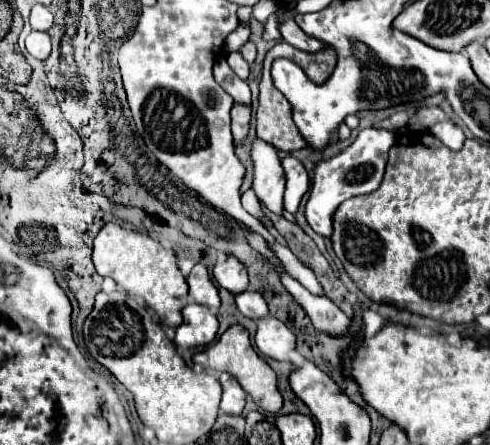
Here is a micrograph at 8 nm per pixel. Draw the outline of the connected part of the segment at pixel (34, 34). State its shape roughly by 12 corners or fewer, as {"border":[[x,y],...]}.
{"border":[[31,31],[25,39],[29,55],[45,61],[51,53],[49,35]]}

